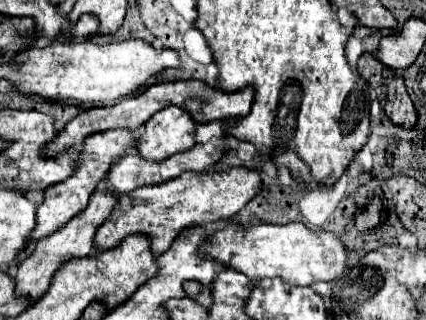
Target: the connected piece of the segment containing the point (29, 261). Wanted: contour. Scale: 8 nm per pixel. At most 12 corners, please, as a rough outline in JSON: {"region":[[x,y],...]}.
{"region":[[95,191],[65,227],[39,239],[17,267],[33,303],[53,275],[91,253],[119,197]]}

